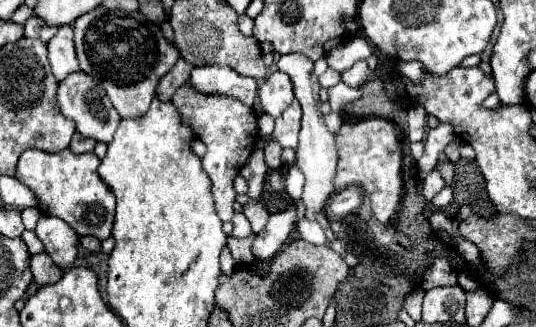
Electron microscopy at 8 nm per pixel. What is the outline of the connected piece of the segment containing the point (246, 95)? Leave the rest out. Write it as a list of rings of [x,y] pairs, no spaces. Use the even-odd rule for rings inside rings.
[[[198,66],[192,70],[190,84],[198,92],[206,94],[226,94],[232,98],[238,98],[246,106],[252,106],[252,100],[256,96],[256,80],[244,78],[236,74],[232,68],[226,66]]]

